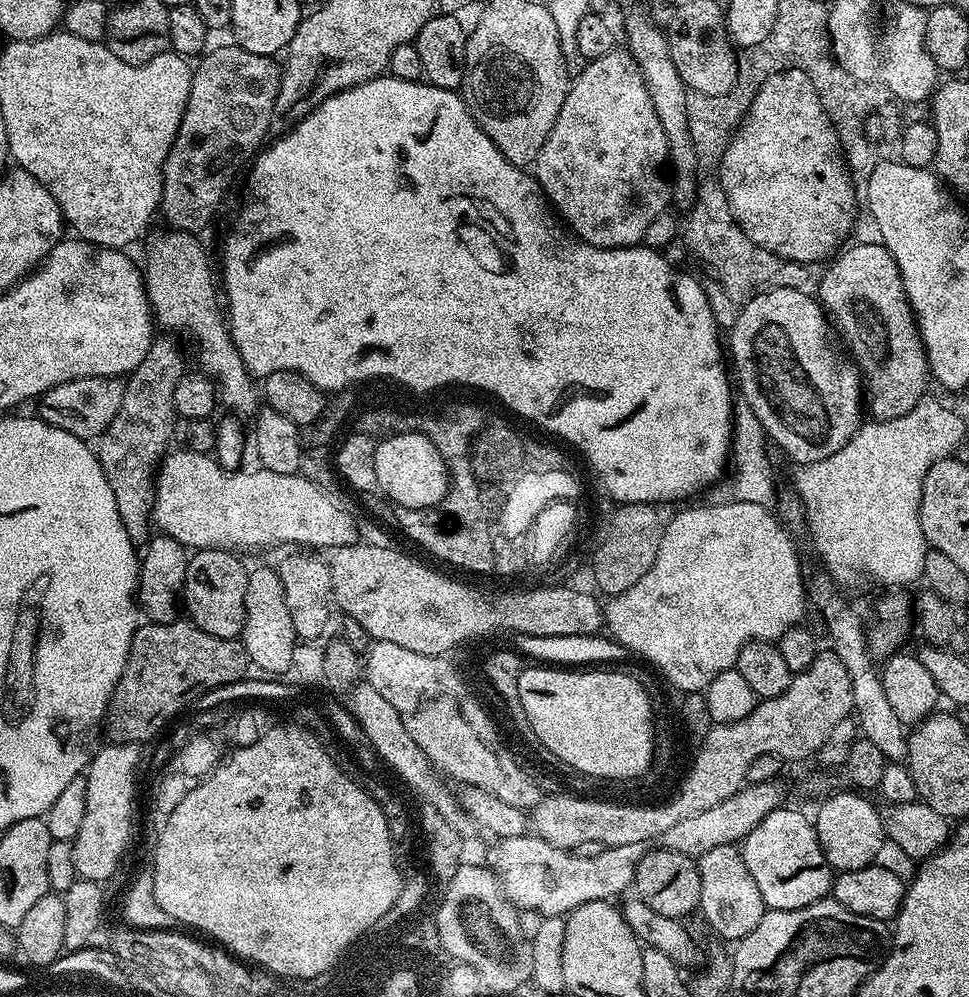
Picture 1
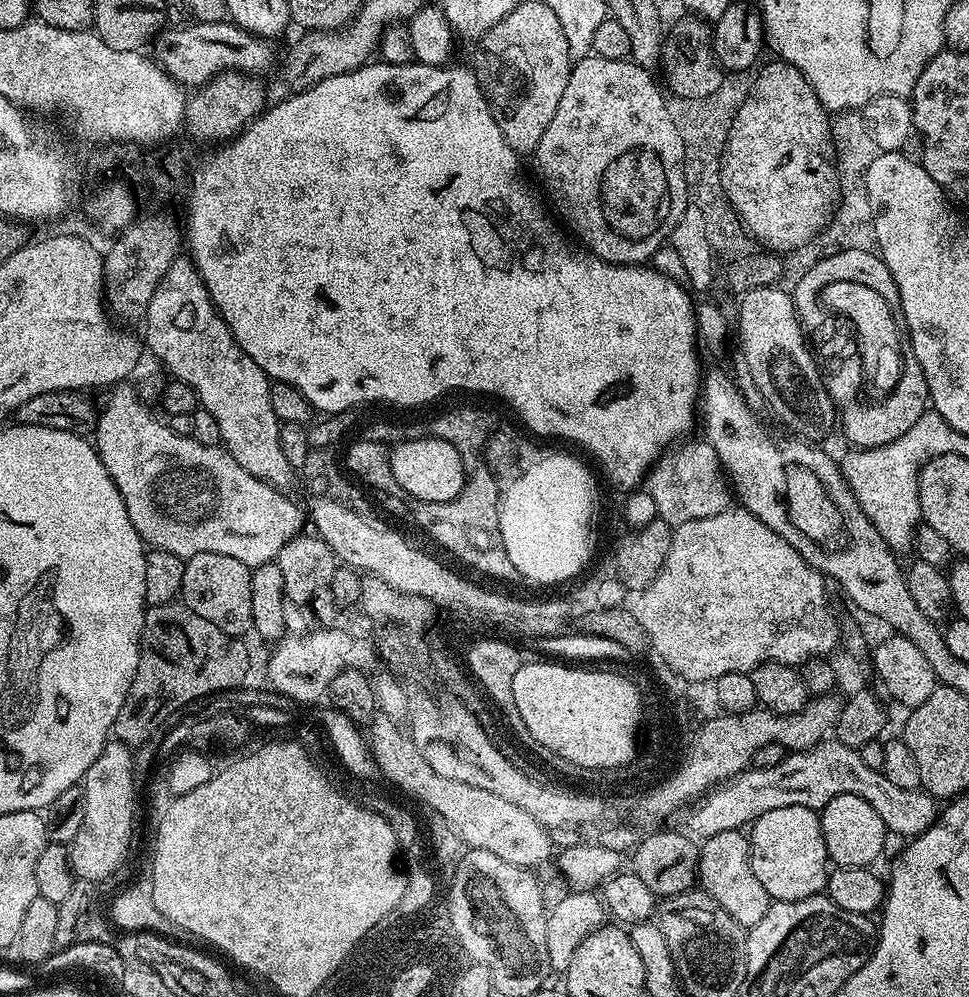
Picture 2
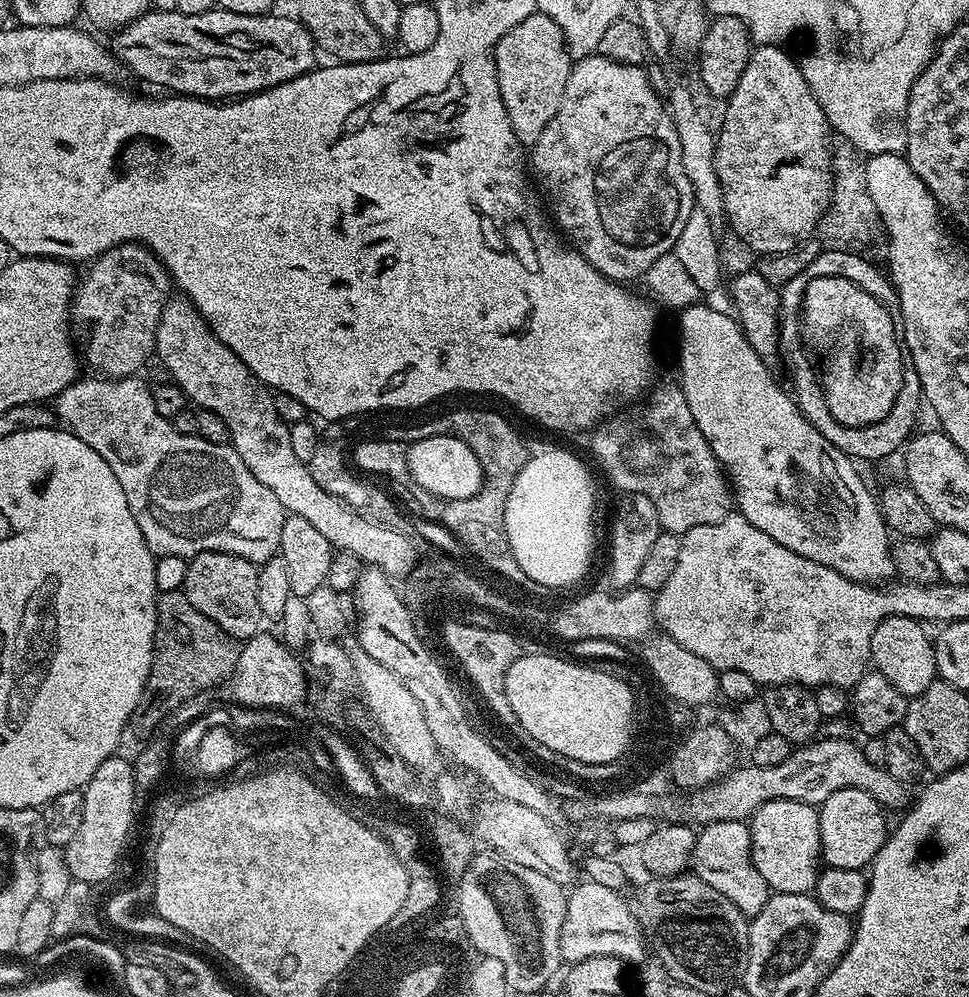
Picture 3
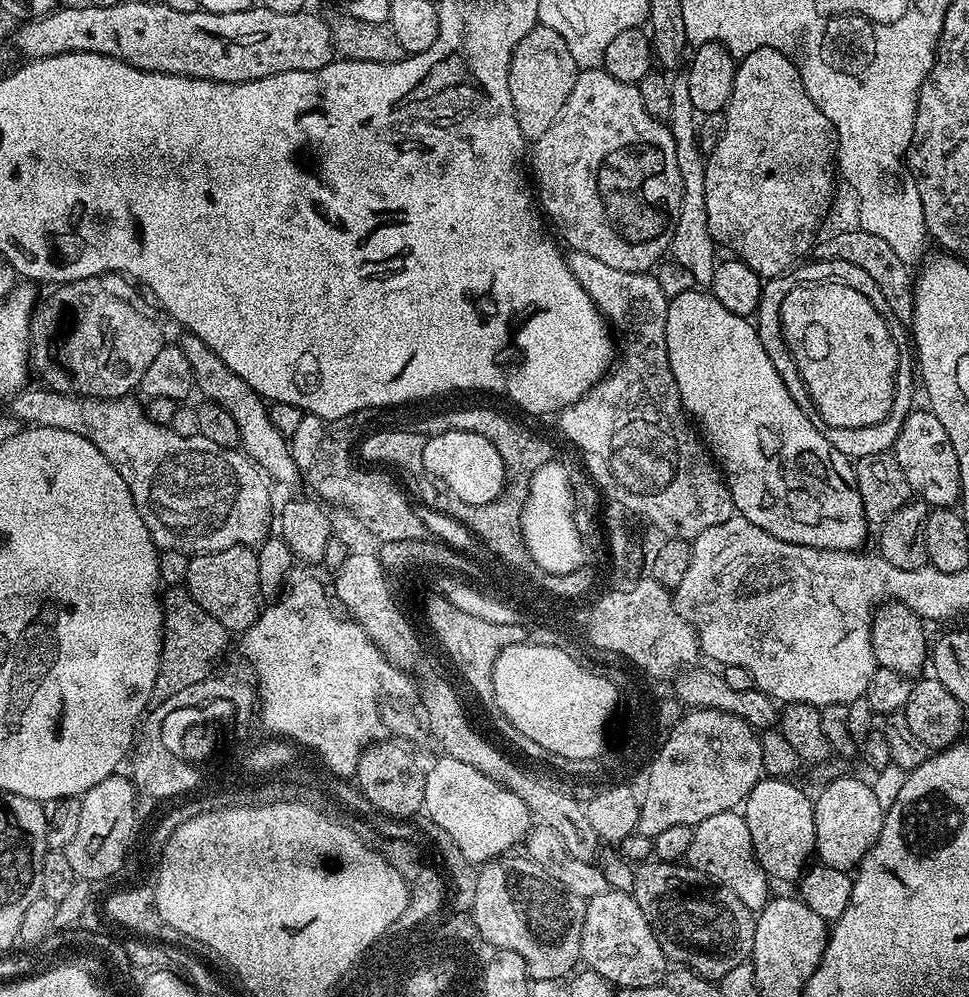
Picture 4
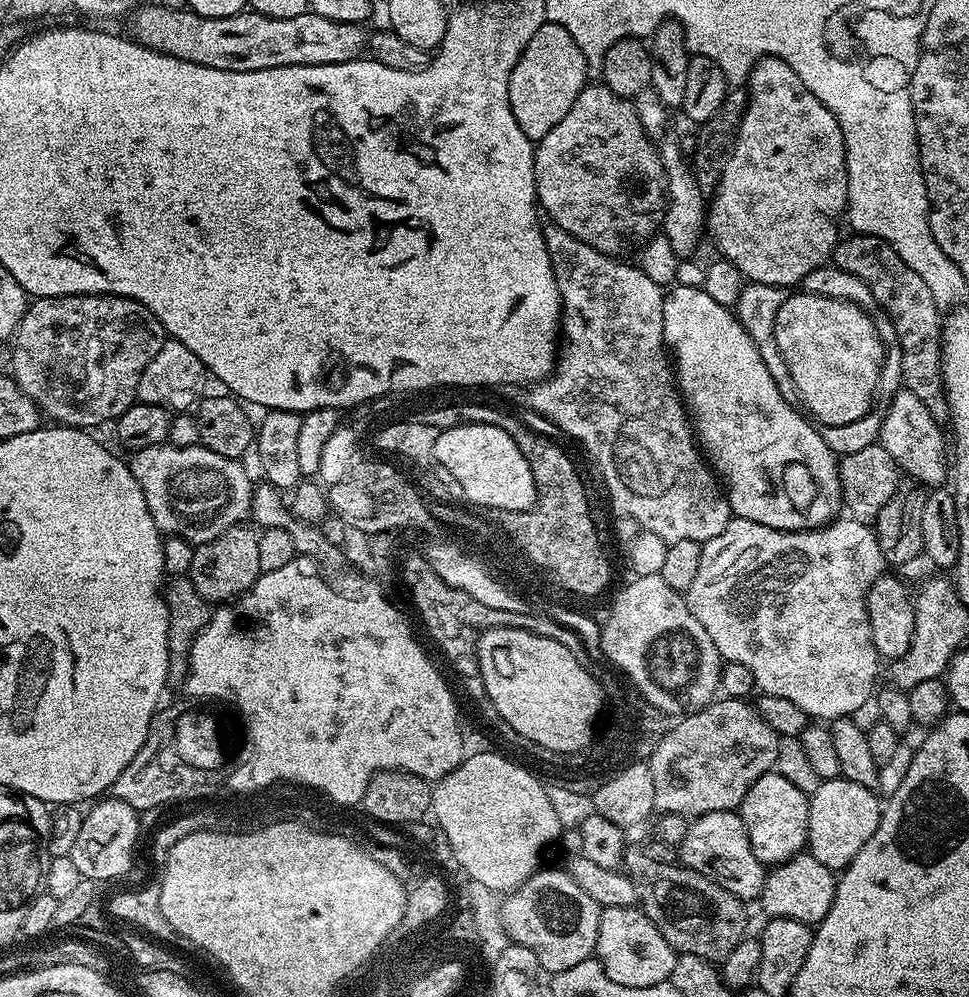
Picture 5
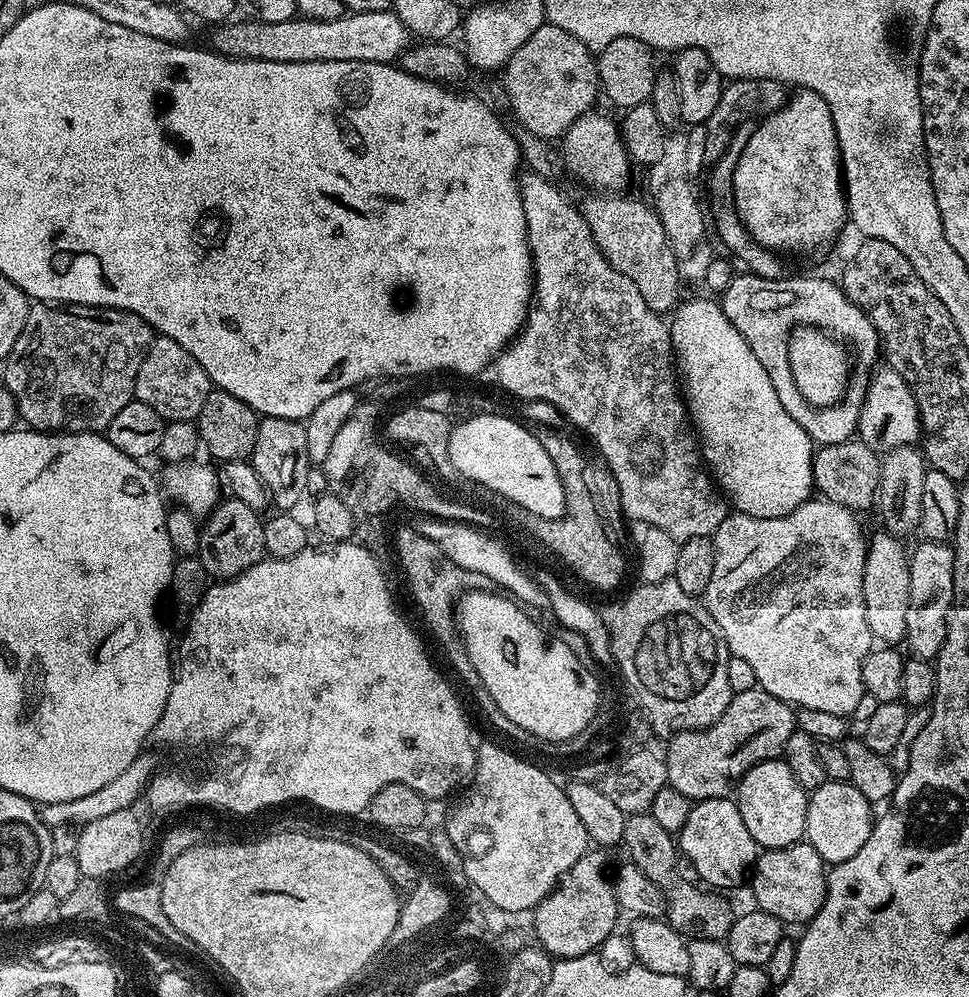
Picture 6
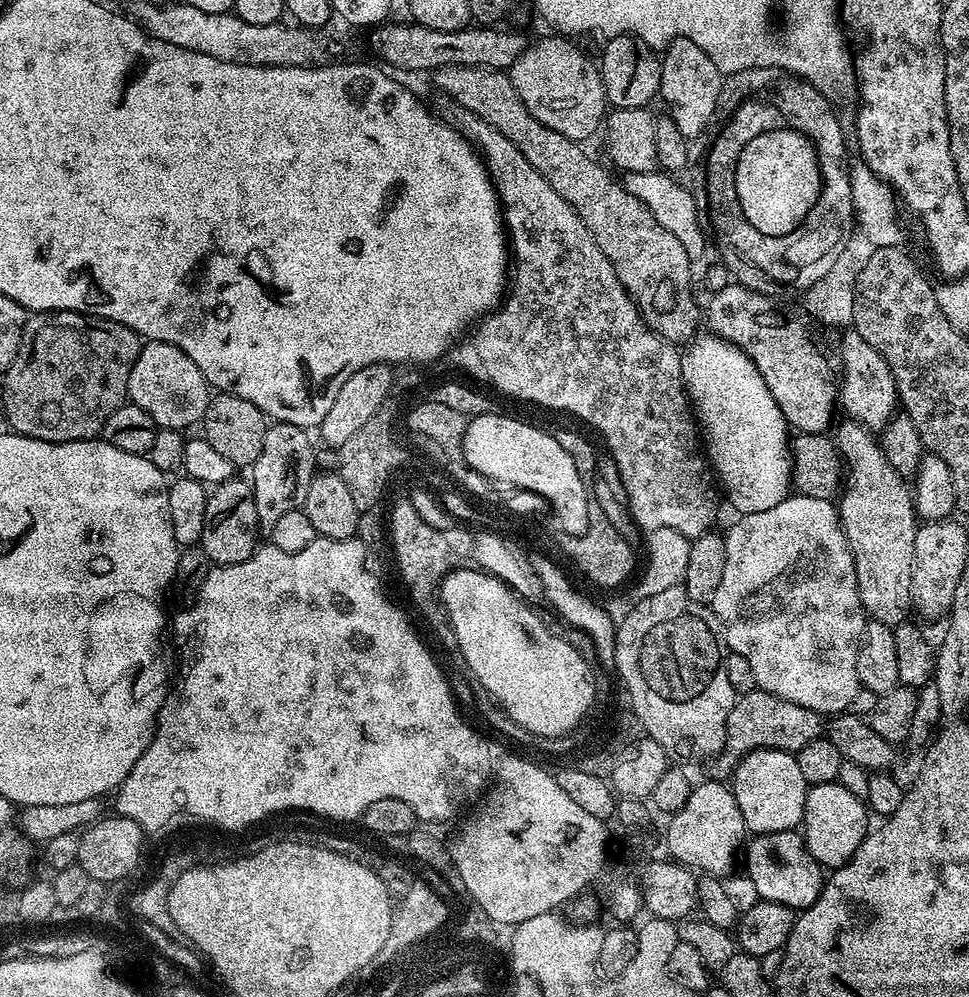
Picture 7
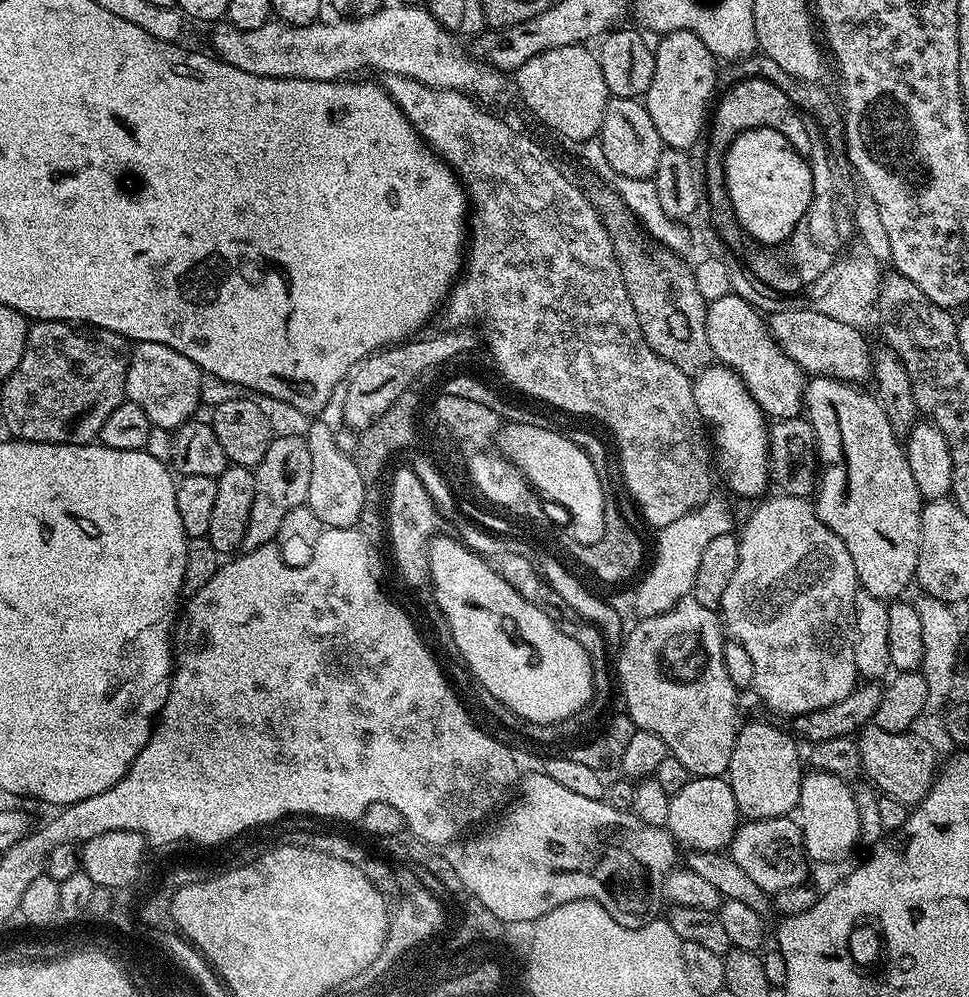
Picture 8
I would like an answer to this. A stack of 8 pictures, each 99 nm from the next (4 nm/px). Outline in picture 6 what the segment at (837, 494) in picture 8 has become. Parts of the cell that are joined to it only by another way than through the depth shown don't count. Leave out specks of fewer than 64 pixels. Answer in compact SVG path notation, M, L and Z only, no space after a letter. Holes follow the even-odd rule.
M887 530L871 533L868 540L866 566L862 578L862 598L866 606L866 622L872 631L873 641L884 646L896 646L906 634L906 610L910 606L909 553L899 539Z

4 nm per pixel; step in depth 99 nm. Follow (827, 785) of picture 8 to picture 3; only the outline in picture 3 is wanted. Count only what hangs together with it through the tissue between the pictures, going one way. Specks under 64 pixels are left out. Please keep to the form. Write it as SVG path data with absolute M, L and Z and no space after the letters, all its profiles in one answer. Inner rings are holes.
M843 788L834 790L824 804L819 805L820 813L820 855L823 863L830 868L842 870L867 869L888 839L890 824L884 821L885 809L866 790Z

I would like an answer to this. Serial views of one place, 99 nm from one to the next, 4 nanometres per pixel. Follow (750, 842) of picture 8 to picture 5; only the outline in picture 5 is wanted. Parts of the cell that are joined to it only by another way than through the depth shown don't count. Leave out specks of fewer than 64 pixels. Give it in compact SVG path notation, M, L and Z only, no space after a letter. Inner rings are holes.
M805 850L799 856L767 869L762 894L758 901L759 907L764 907L765 917L777 920L790 918L809 926L819 924L830 910L836 893L837 877L833 869L822 866L818 858Z

